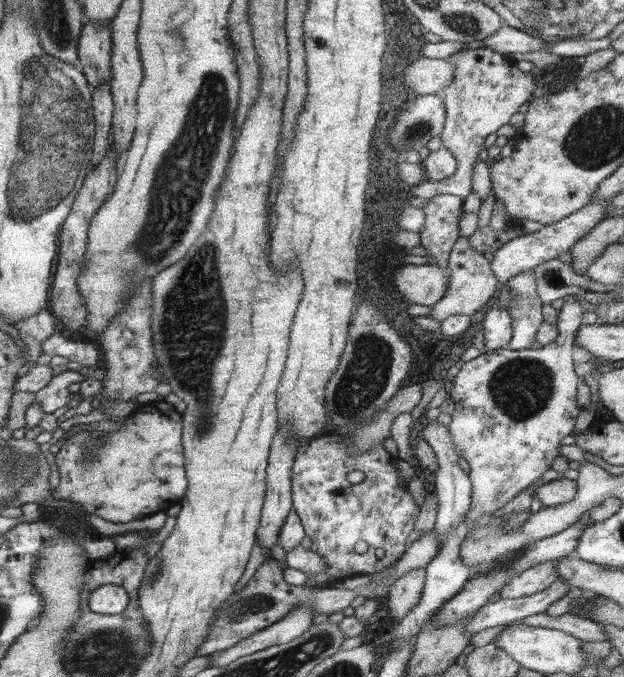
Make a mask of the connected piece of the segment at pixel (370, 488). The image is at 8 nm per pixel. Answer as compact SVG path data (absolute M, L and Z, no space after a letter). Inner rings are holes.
M338 434L323 435L322 438L300 445L291 464L291 499L293 510L300 518L305 534L312 540L311 551L322 556L326 561L325 572L310 574L304 587L322 589L324 586L337 586L348 577L362 574L377 574L389 568L405 554L406 540L414 530L414 520L418 516L418 506L408 494L406 485L398 483L398 473L394 463L396 457L390 457L384 448L384 442L374 445L370 451L350 451L350 442L344 441ZM360 470L365 479L353 484L348 480L348 472ZM363 540L368 544L368 551L358 554L354 546Z

